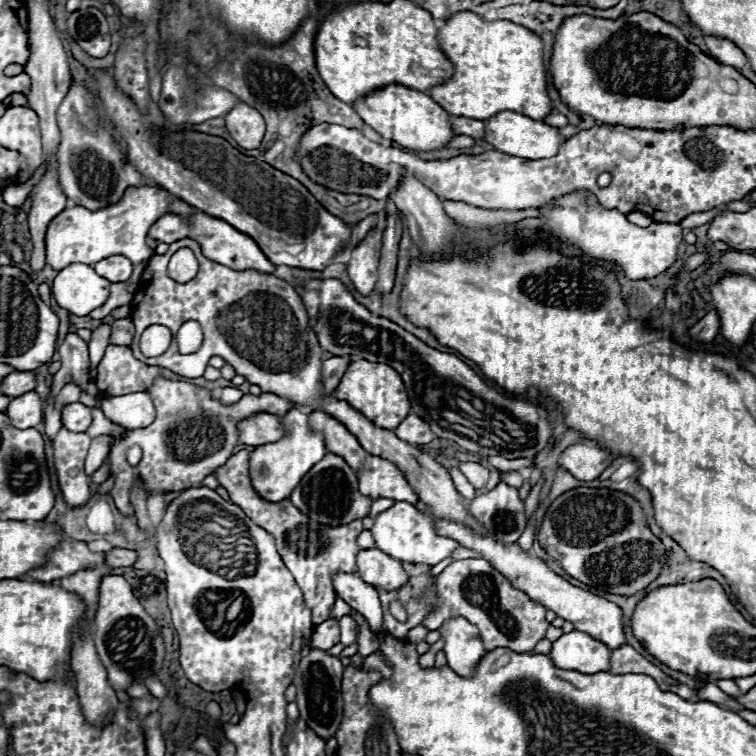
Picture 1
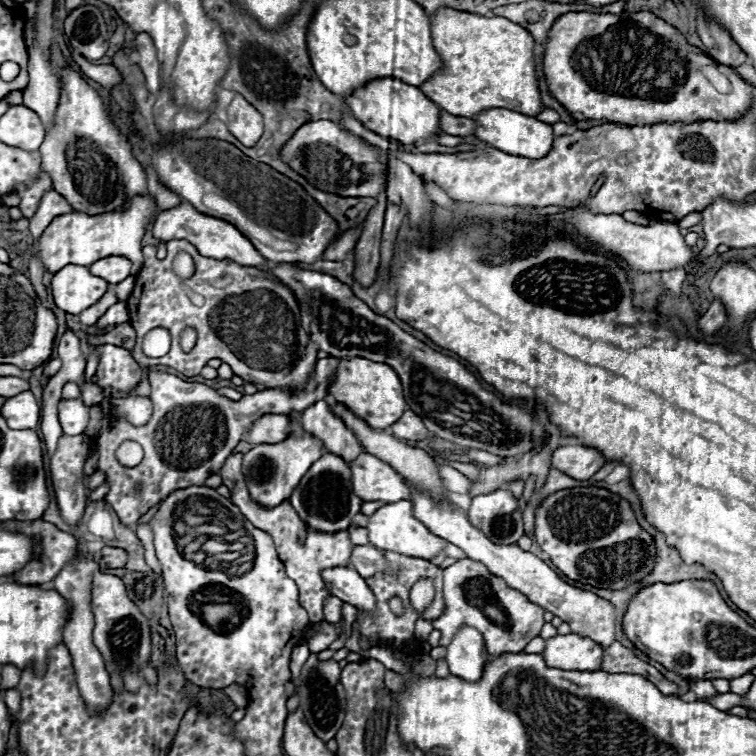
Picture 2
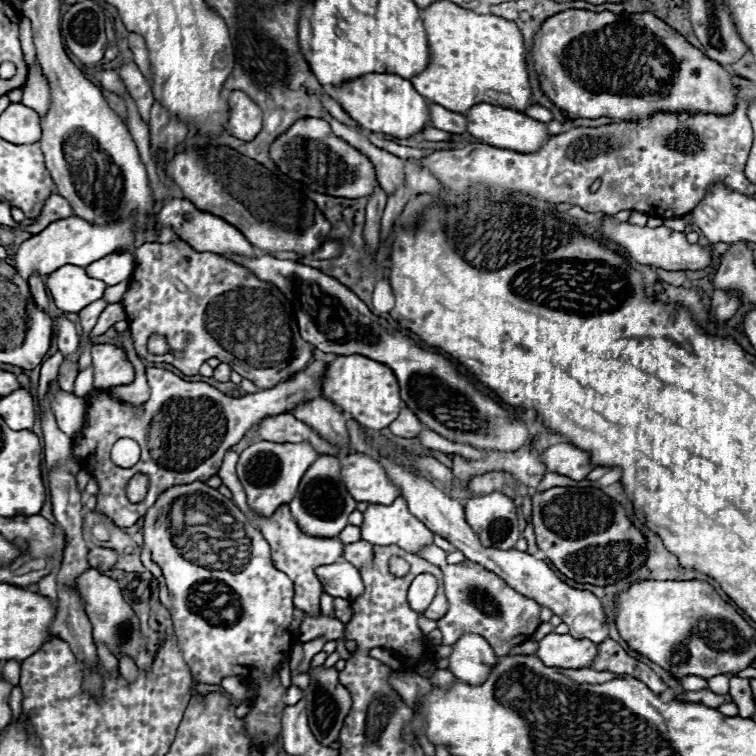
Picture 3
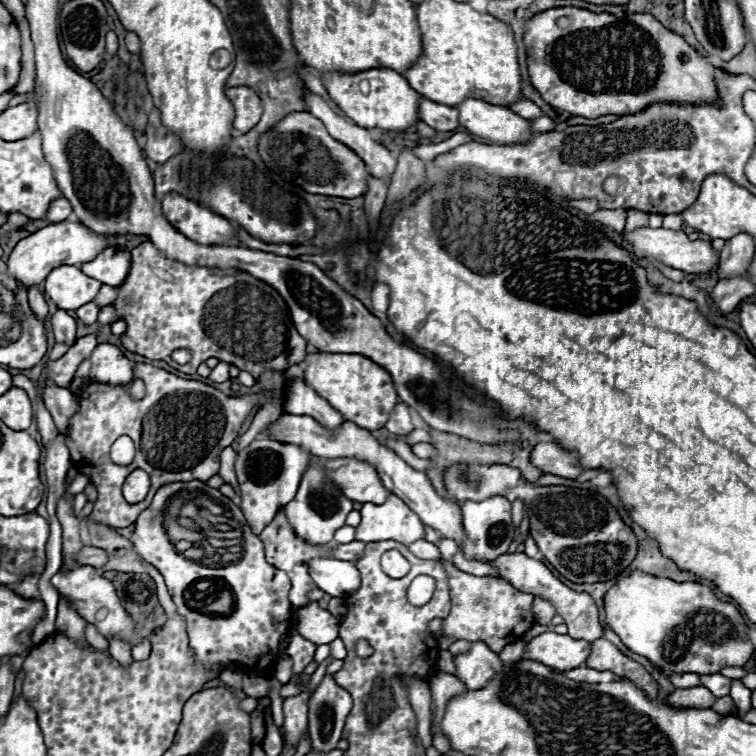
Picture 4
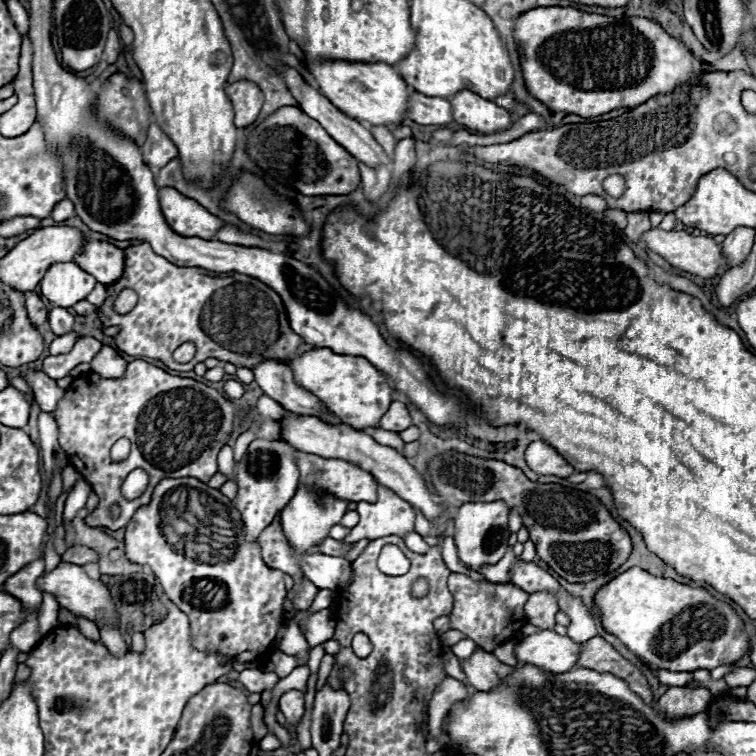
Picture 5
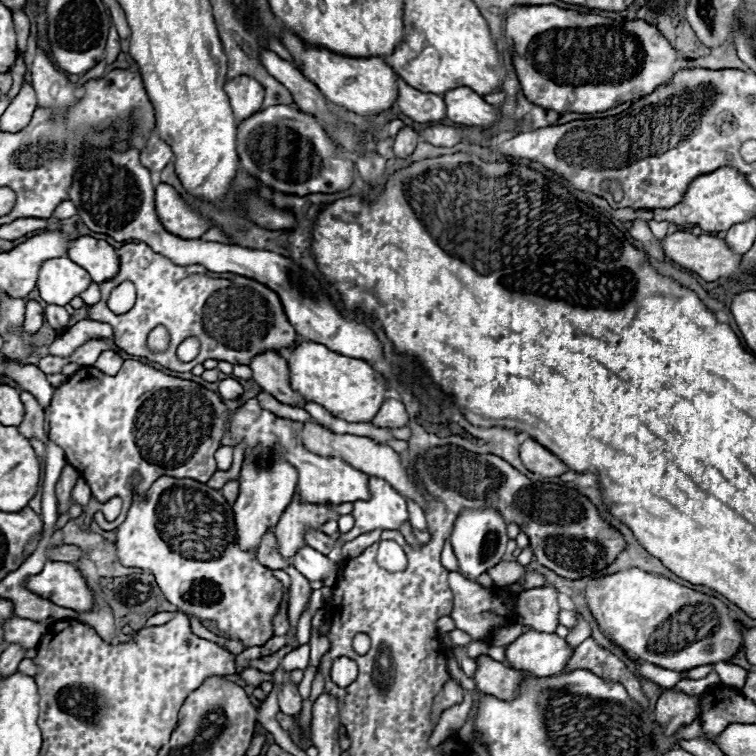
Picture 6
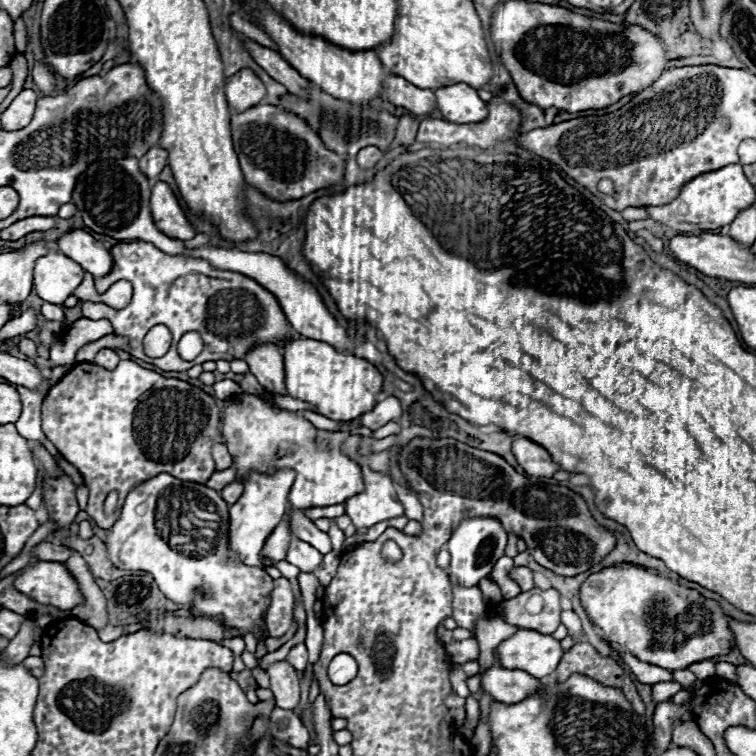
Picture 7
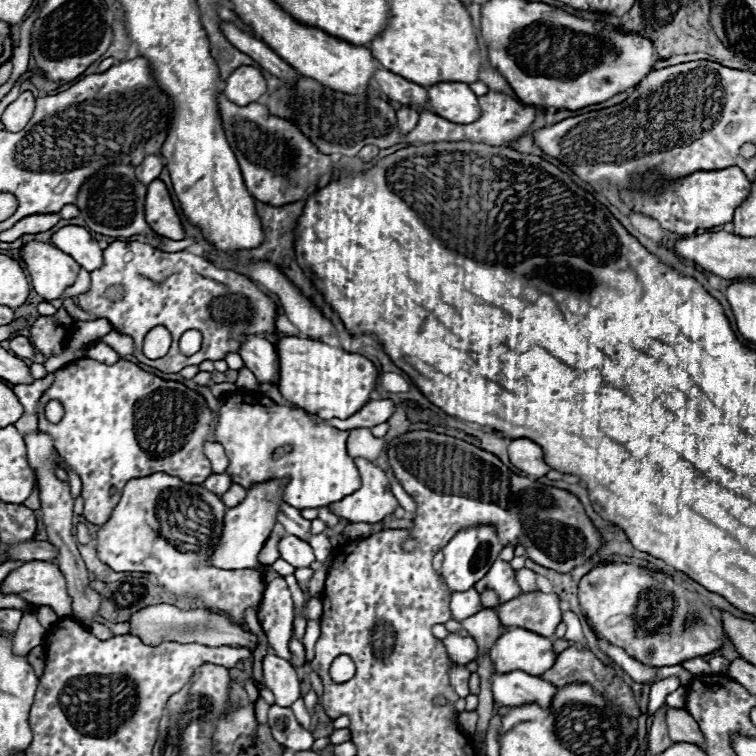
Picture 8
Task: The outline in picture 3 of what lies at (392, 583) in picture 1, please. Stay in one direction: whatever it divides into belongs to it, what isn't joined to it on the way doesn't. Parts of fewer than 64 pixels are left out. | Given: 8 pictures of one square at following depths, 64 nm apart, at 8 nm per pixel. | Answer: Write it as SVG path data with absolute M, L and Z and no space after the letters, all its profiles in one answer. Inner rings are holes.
M360 540L360 542L354 542L354 544L348 544L344 548L344 560L354 564L358 570L362 570L370 560L372 560L372 544Z

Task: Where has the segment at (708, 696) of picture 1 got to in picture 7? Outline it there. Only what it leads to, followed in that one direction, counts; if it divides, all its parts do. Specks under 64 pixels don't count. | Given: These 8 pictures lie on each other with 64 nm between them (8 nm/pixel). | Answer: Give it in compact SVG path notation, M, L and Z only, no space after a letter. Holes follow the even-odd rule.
M616 648L616 652L620 654L620 658L624 660L624 664L630 666L632 674L642 682L642 684L658 684L658 682L672 682L672 672L668 672L666 668L660 666L652 666L648 662L638 660L636 656L632 656L630 652L624 652L624 648Z

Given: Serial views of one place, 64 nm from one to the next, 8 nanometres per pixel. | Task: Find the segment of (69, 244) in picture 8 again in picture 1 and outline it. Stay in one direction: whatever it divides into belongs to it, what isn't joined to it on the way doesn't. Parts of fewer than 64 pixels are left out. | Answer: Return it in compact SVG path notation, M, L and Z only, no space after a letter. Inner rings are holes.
M110 256L96 262L94 270L110 282L126 282L132 274L132 262L124 256Z

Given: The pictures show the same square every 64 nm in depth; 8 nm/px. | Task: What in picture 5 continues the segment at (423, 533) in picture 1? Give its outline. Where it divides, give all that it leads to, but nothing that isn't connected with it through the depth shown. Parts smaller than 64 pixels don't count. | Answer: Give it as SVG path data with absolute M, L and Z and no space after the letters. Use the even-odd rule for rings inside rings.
M380 486L378 494L380 498L376 504L358 504L360 522L350 530L344 542L378 540L384 536L406 538L406 534L414 532L414 508L384 486Z

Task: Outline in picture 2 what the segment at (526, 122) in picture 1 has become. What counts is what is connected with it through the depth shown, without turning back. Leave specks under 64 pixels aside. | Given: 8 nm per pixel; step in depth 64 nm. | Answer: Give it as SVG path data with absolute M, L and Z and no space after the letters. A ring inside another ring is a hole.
M484 110L476 116L476 136L480 140L484 140L488 146L502 150L506 154L514 154L514 156L524 156L524 158L542 158L552 150L552 142L554 142L554 132L550 124L544 124L532 116L524 116L520 112L512 112L512 110Z

